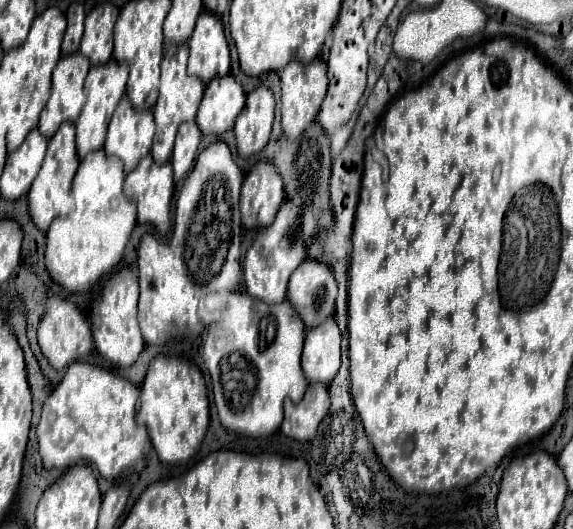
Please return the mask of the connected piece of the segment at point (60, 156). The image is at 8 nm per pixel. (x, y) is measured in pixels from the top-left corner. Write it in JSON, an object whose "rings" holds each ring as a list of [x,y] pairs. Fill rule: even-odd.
{"rings":[[[62,123],[60,129],[54,133],[54,137],[48,141],[48,151],[44,157],[44,163],[28,191],[28,207],[30,207],[30,215],[34,219],[34,223],[46,231],[48,225],[52,223],[54,217],[58,215],[66,215],[66,211],[70,211],[72,207],[72,179],[76,175],[76,169],[80,165],[80,157],[76,151],[76,137],[74,137],[76,129],[74,123]]]}

